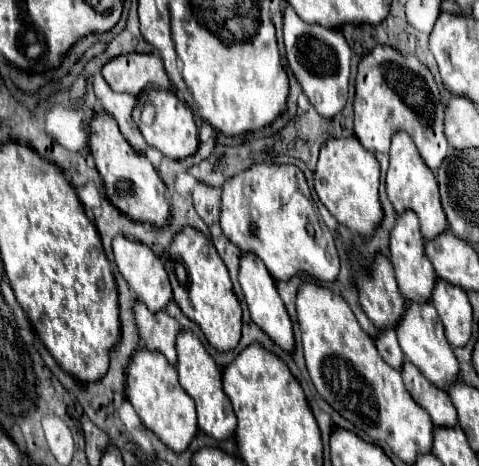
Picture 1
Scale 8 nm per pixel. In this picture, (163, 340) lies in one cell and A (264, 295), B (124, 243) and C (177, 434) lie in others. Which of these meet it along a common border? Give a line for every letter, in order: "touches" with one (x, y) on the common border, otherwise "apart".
A: apart
B: touches (148, 307)
C: touches (161, 353)

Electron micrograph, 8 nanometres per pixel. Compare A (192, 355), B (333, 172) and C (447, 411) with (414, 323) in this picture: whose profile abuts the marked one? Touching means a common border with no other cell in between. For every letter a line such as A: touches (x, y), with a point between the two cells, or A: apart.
A: apart
B: apart
C: touches (424, 375)

